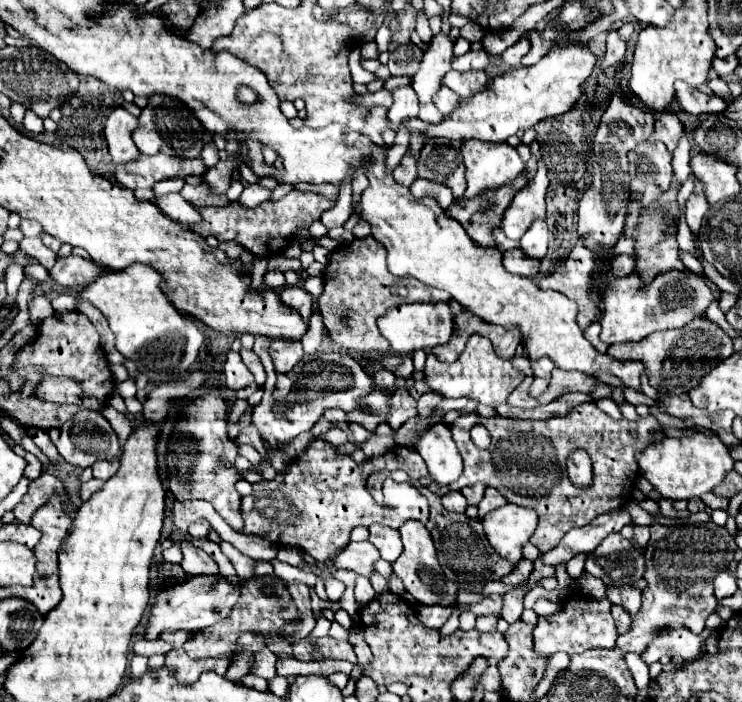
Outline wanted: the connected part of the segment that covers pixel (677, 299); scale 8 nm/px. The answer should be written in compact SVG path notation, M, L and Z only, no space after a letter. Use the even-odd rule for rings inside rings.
M670 270L670 272L658 274L648 286L644 286L642 282L644 282L642 276L632 272L624 278L616 278L616 282L606 290L604 316L600 320L602 342L606 344L632 342L632 340L646 338L648 334L658 330L686 326L690 320L704 314L710 302L720 300L704 282L704 276L694 274L690 270Z

